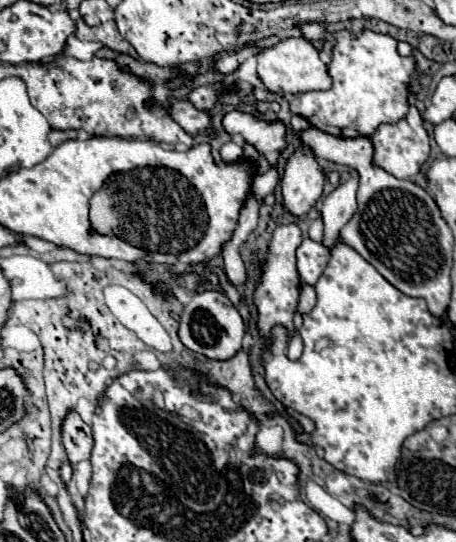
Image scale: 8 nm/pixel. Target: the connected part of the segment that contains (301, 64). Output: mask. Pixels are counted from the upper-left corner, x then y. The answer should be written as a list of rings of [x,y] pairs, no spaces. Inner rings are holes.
[[[289,37],[275,43],[269,49],[263,49],[257,55],[257,73],[259,79],[271,93],[305,93],[305,91],[327,91],[331,89],[331,77],[327,65],[319,59],[319,51],[303,37]]]

